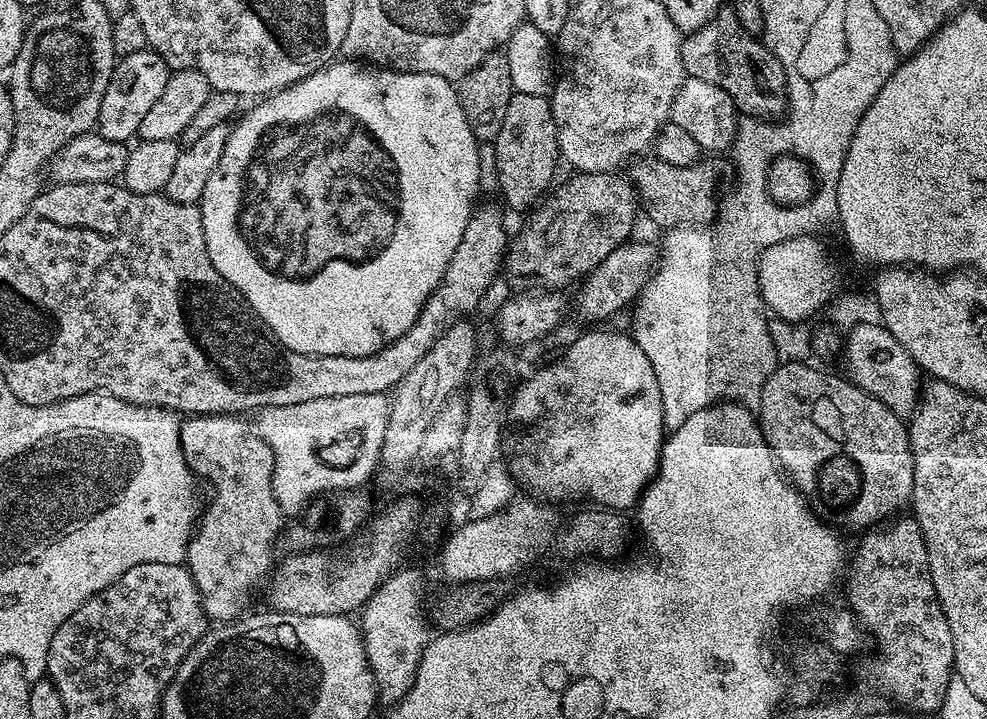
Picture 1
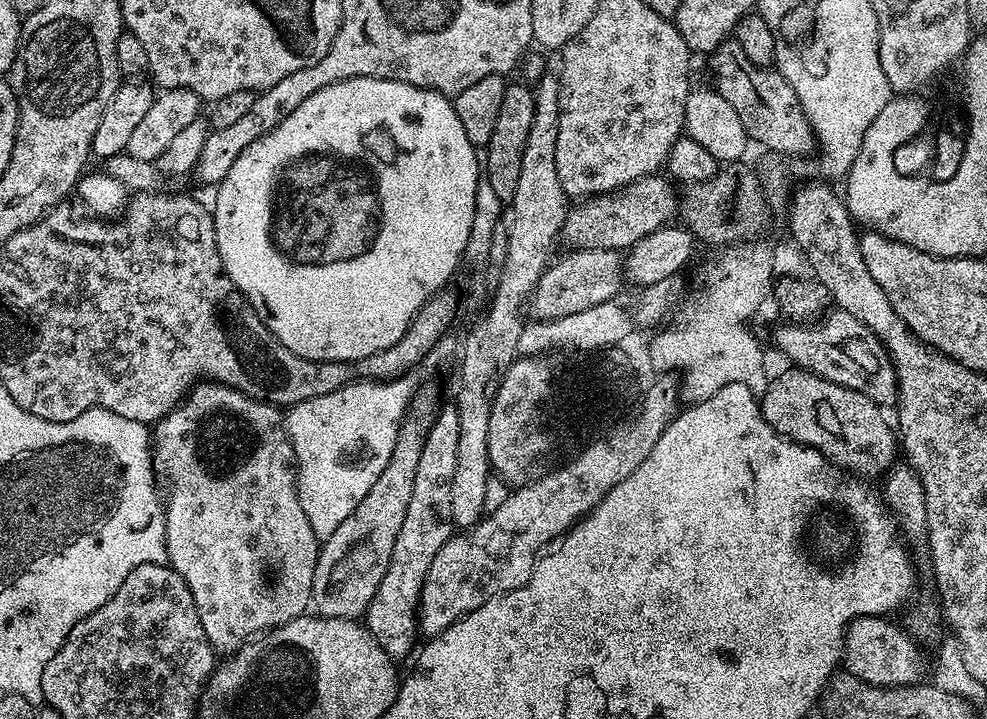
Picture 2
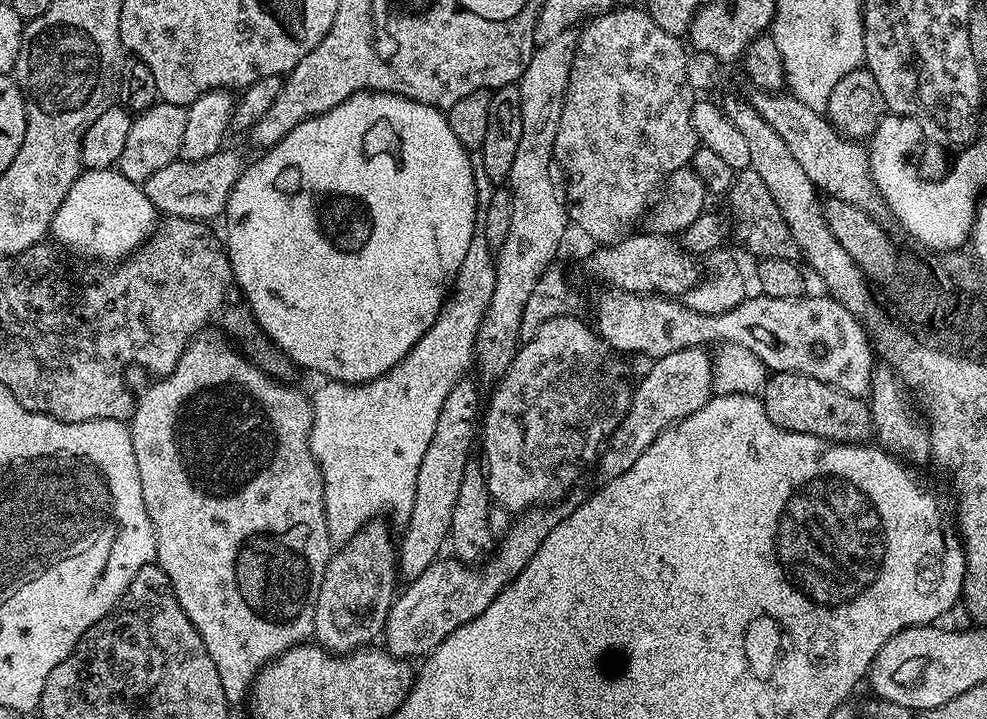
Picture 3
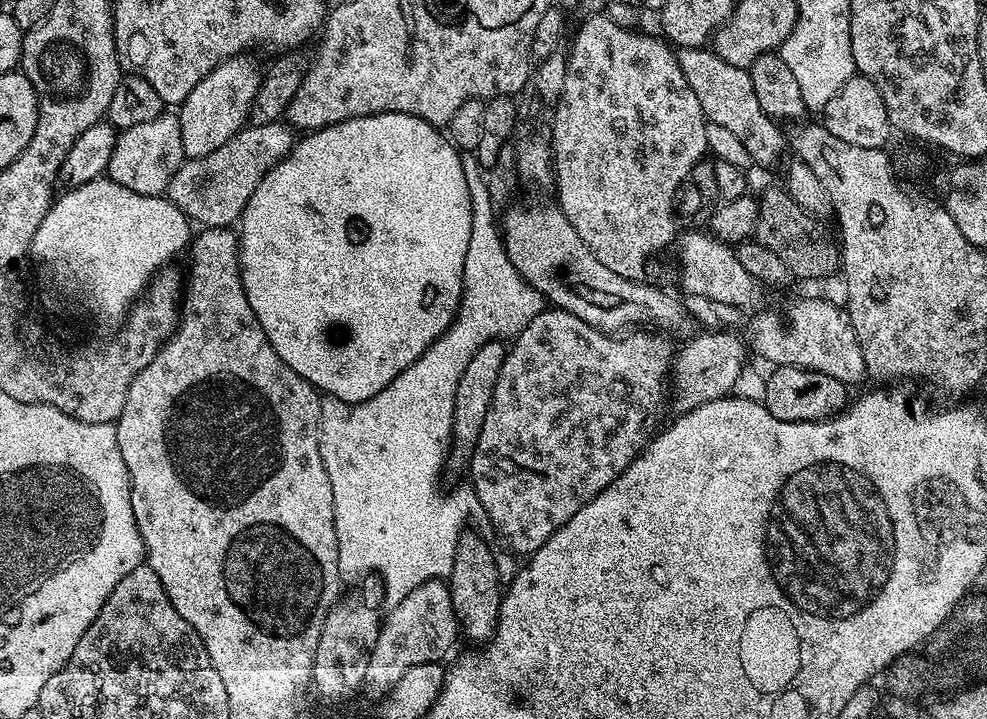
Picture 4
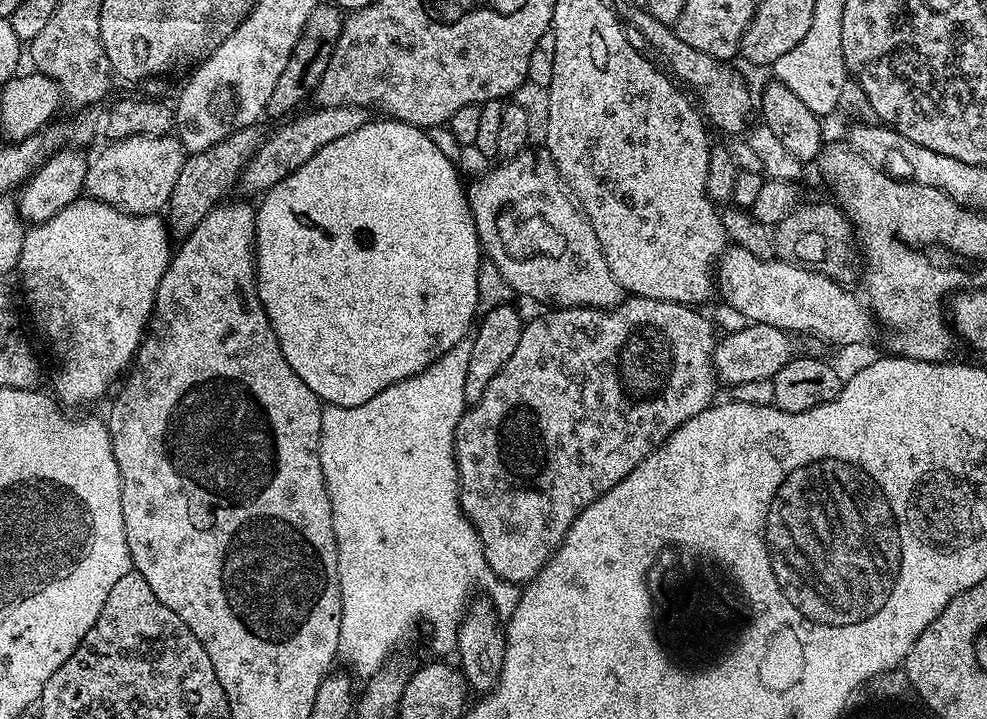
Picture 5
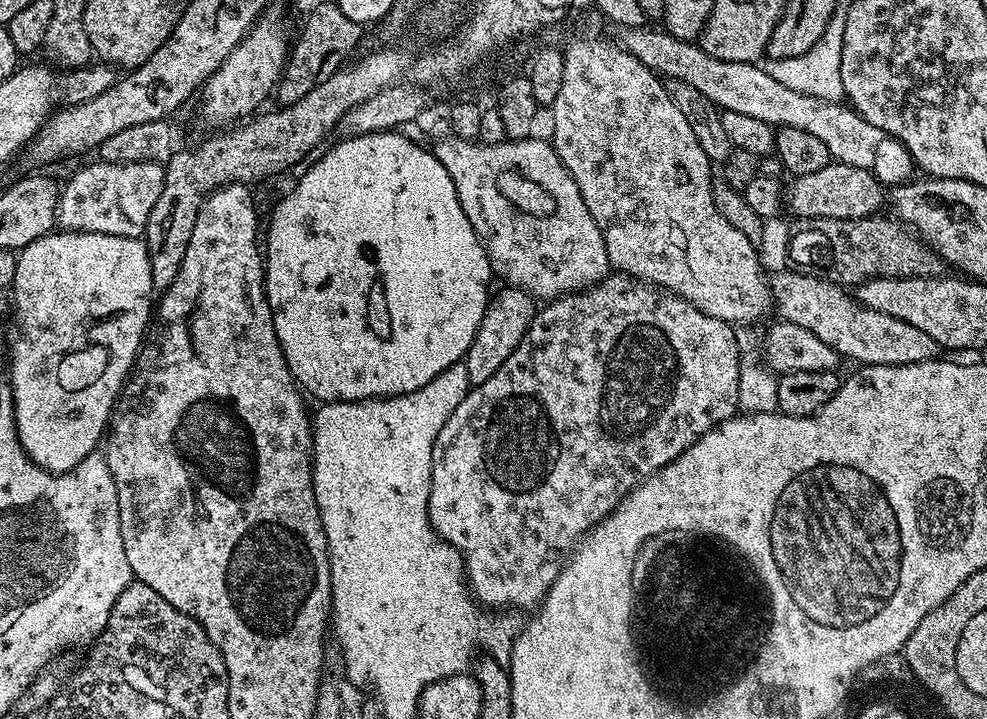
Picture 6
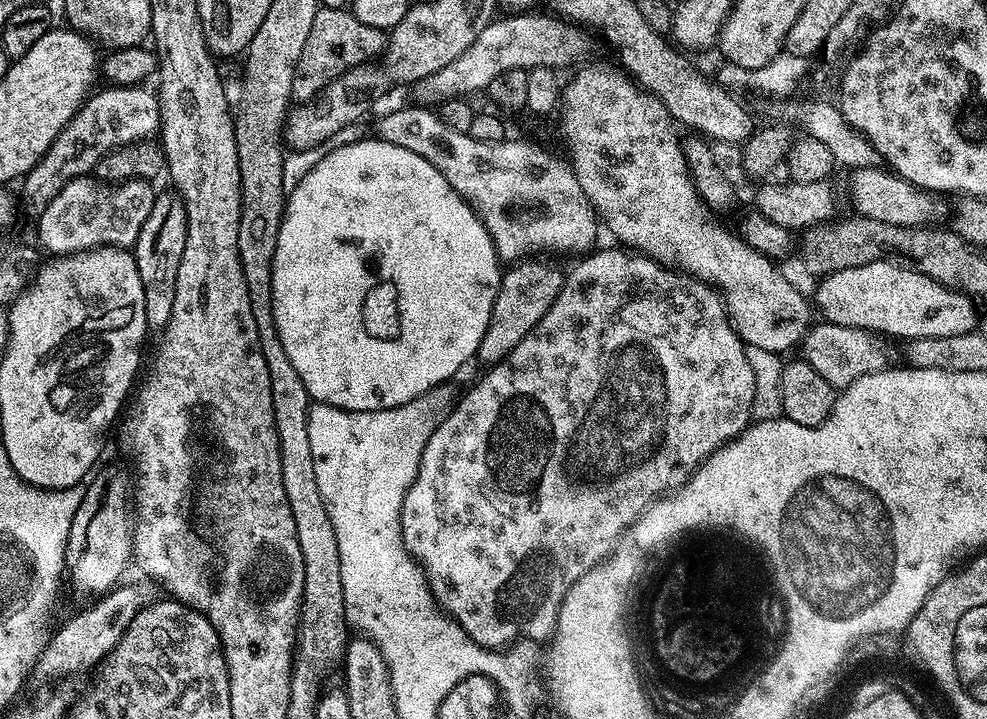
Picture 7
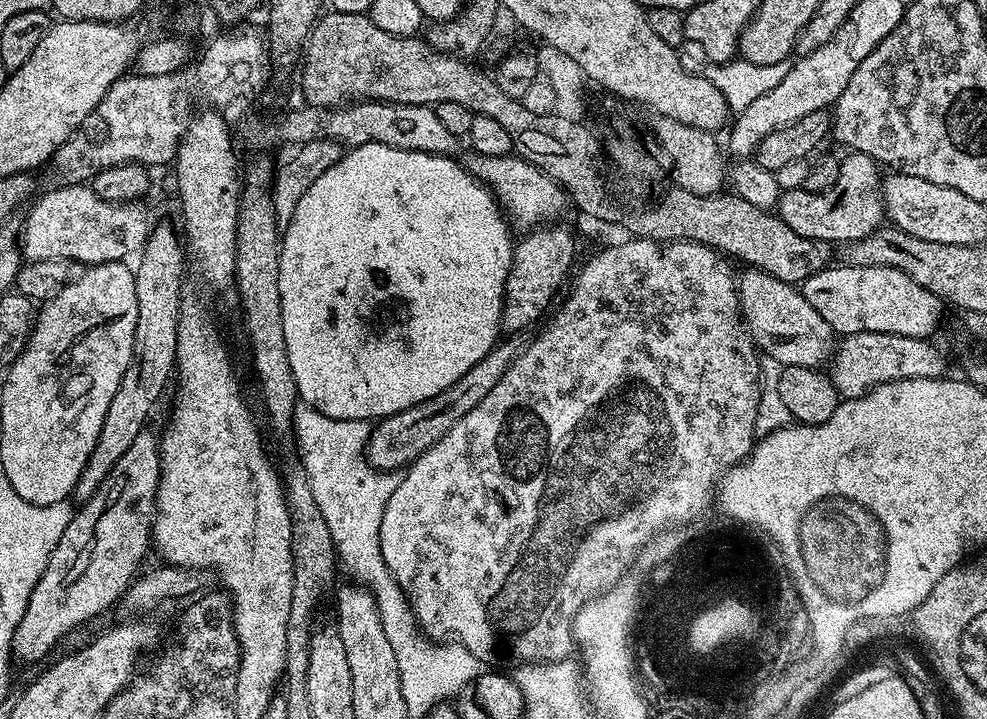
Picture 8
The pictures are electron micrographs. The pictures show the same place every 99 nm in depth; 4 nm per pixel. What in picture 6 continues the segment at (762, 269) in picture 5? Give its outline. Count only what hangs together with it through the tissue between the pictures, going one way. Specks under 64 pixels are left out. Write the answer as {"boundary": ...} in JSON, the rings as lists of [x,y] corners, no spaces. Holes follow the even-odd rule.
{"boundary":[[[803,270],[780,272],[770,280],[774,312],[780,320],[794,322],[794,326],[806,326],[826,346],[830,346],[845,360],[857,360],[860,366],[904,366],[937,359],[942,349],[930,334],[894,318],[882,310],[870,310],[861,304],[855,295],[848,296],[837,281],[827,279]]]}

